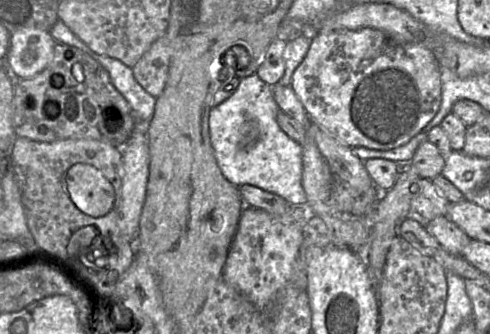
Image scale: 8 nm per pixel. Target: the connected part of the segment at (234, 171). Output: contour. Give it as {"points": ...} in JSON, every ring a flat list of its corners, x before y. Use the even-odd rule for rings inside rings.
{"points":[[254,73,240,80,236,91,214,106,209,115,210,141,217,164,233,185,252,185,277,194,293,205,307,202,302,185,302,146,278,125,279,106,273,97,273,86],[256,120,260,126,259,140,252,148,241,148,240,128,246,121]]}

